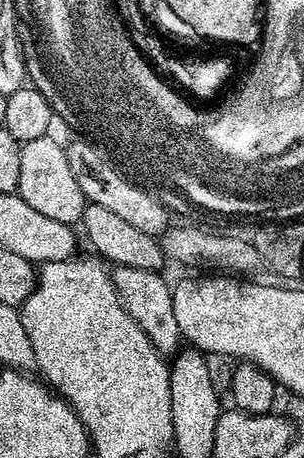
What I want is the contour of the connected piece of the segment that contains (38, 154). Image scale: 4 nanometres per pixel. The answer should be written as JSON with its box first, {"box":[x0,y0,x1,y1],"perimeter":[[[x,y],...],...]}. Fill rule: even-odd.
{"box":[17,134,89,226],"perimeter":[[[48,134],[21,147],[21,178],[17,189],[18,196],[33,210],[54,218],[57,222],[75,226],[82,221],[83,210],[89,201],[83,195],[77,178],[73,176],[73,166],[69,164],[67,148],[54,140],[54,135]]]}

